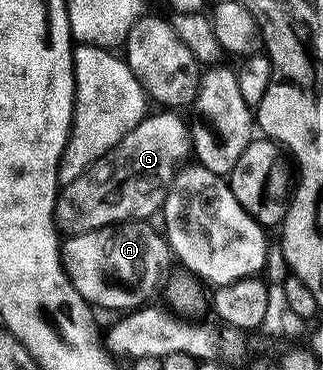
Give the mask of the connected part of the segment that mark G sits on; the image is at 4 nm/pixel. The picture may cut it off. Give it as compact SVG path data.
M159 111L145 116L116 143L104 157L97 159L77 179L64 184L55 199L53 222L56 230L63 235L88 233L106 225L119 225L122 221L142 222L160 212L163 200L169 195L179 156L189 149L189 125L178 117L175 111Z

